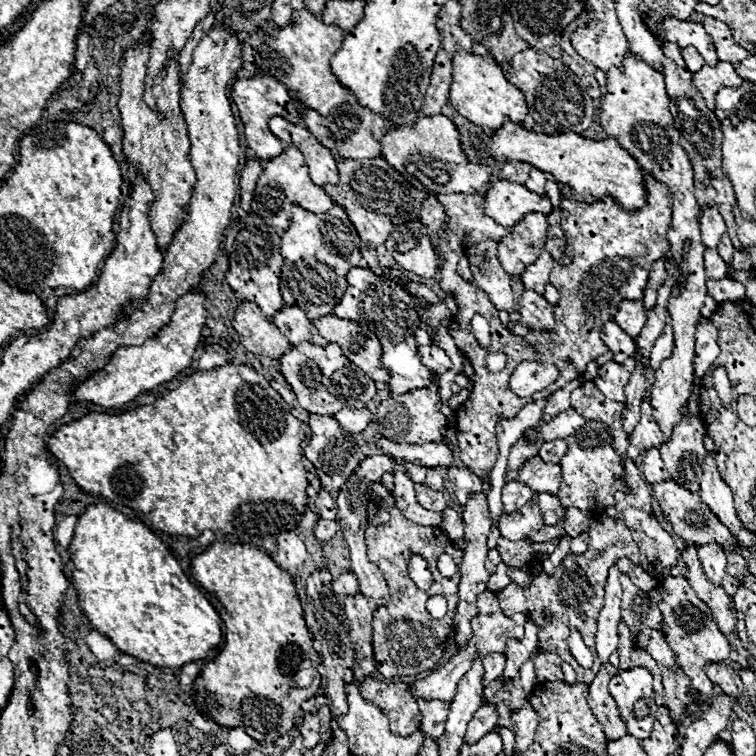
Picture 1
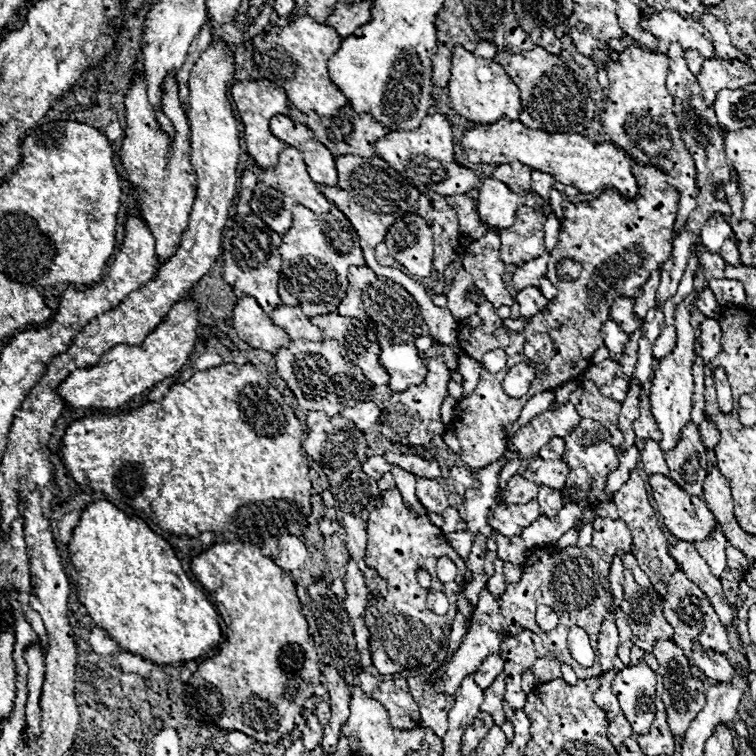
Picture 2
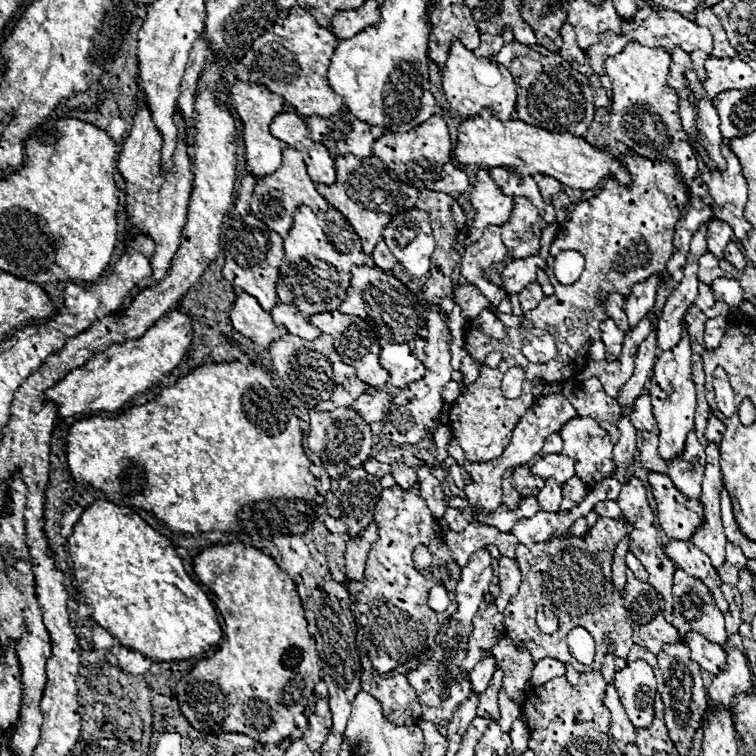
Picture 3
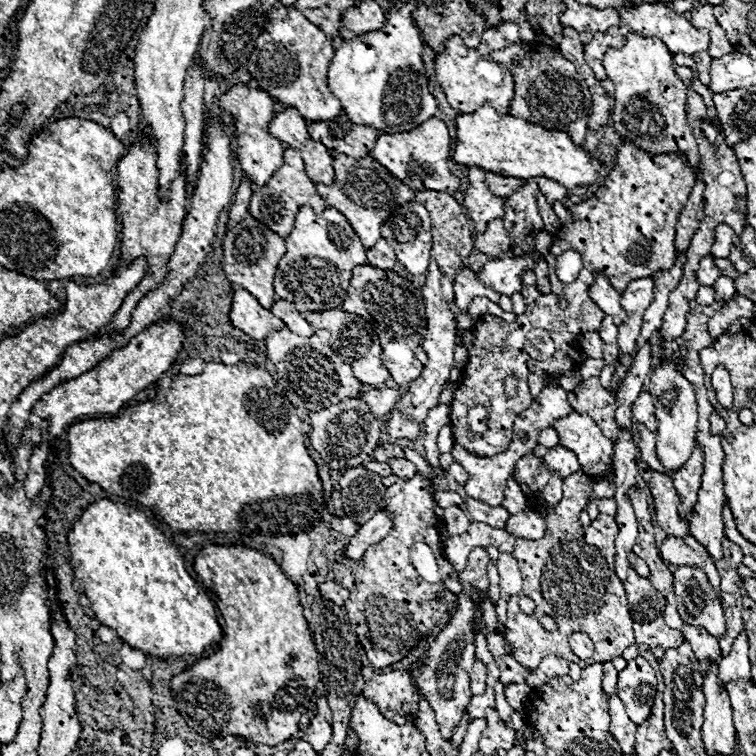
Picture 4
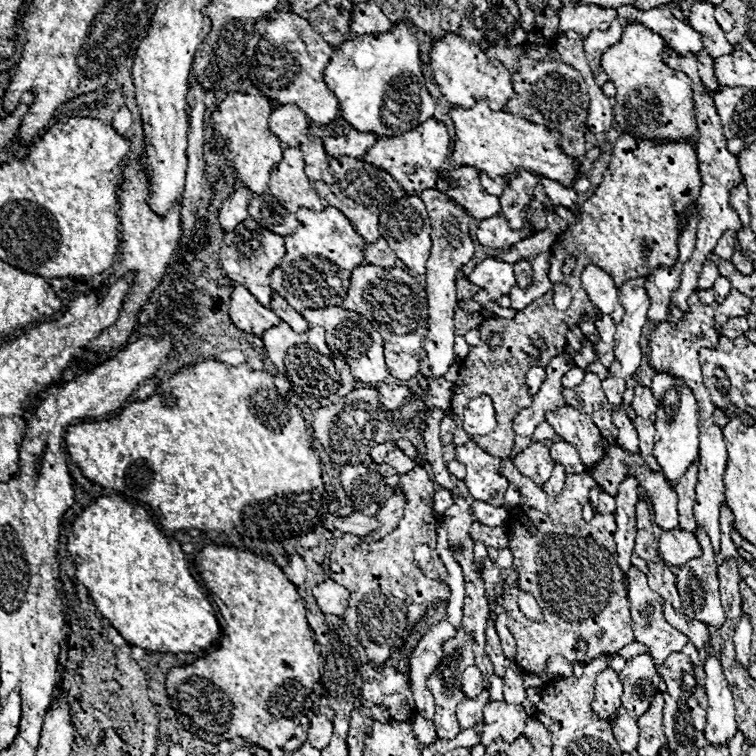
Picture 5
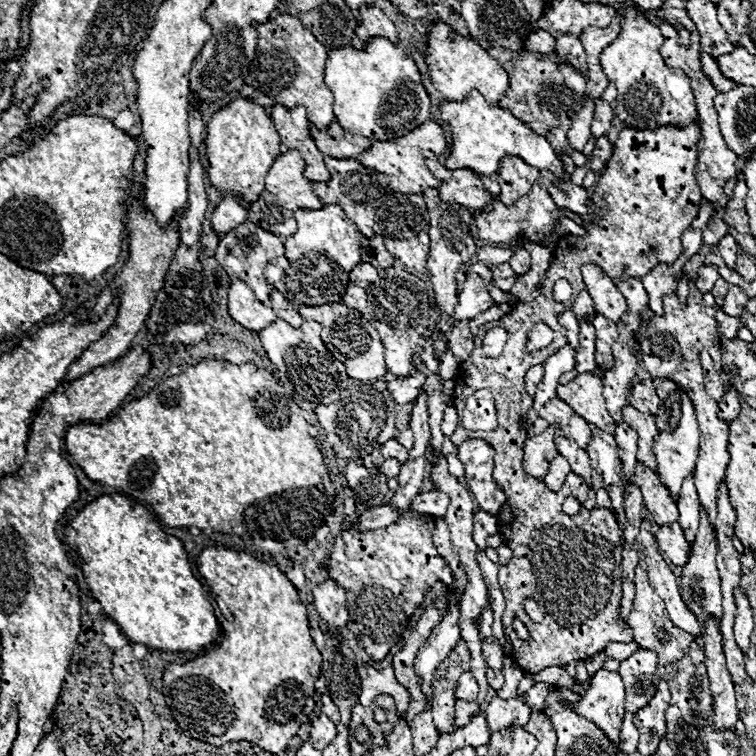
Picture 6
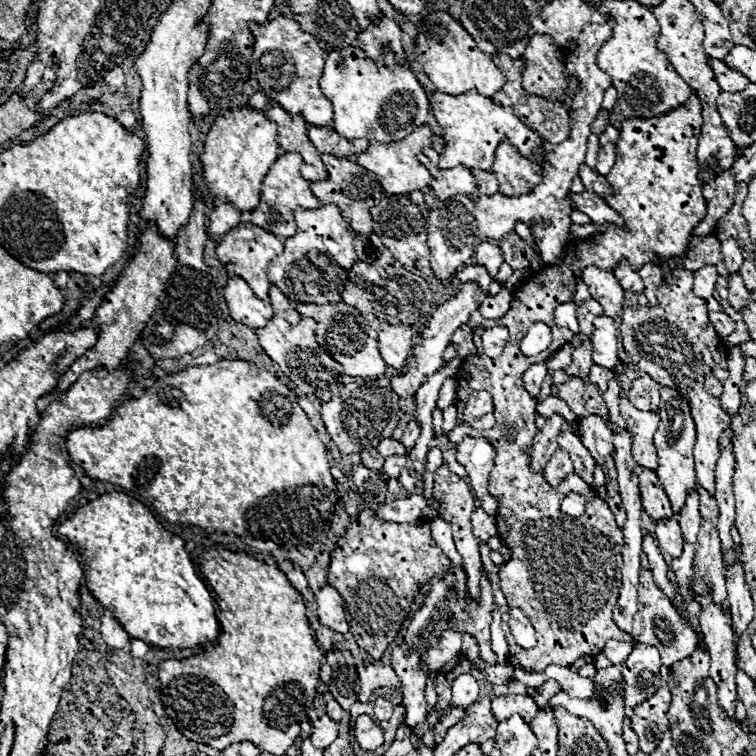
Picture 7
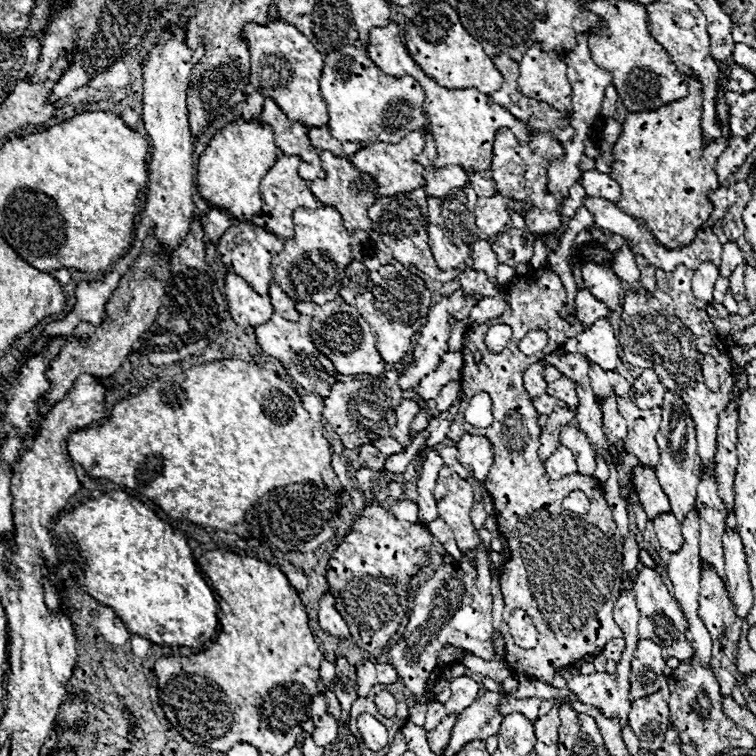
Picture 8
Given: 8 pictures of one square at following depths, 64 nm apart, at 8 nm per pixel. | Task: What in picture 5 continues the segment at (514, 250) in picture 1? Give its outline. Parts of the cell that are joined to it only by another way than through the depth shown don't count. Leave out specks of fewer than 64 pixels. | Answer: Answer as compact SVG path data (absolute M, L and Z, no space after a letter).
M520 172L518 176L508 178L508 188L500 196L500 204L506 220L510 222L510 228L514 230L522 228L524 216L526 216L522 212L532 200L532 190L536 188L536 182L538 182L538 176L530 176L530 172Z

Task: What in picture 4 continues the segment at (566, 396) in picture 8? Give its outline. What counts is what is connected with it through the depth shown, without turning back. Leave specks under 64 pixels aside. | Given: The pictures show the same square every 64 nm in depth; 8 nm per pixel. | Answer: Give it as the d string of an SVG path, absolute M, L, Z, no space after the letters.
M598 376L582 380L574 390L568 392L568 400L578 414L594 418L594 422L602 428L606 438L616 440L620 436L620 426L614 418L616 414L614 394L604 390Z

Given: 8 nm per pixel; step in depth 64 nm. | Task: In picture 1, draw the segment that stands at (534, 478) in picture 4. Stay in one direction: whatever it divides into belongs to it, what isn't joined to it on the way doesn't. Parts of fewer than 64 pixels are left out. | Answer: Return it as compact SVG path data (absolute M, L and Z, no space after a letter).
M516 480L506 482L506 486L502 488L502 514L512 514L516 510L520 510L530 498L534 496L534 492L530 492L530 488L526 488L526 484L518 484Z

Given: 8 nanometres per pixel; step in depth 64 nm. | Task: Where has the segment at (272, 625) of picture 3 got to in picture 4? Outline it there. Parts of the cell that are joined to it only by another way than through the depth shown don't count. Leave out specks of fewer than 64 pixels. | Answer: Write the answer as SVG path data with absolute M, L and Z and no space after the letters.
M206 546L196 556L194 570L206 588L210 588L226 606L238 610L238 626L224 630L220 648L214 654L198 660L186 672L172 678L170 688L178 712L186 724L204 738L222 738L232 734L266 746L278 746L284 740L290 740L296 734L298 718L308 710L308 702L314 698L314 688L320 680L318 652L302 614L304 608L296 584L272 558L246 546Z

